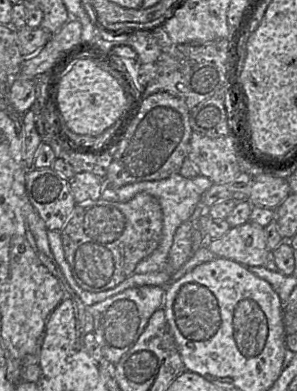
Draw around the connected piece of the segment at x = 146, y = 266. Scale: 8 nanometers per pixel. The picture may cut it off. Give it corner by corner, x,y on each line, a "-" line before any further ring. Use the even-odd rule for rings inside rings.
177,173
165,179
130,183
118,189
113,189
118,196
118,202
127,202
136,194
145,192
154,196
158,200
162,209
163,226
159,245
148,257
137,264
134,270
135,274
155,272
166,266
168,254
177,228
189,219
196,205
200,201
201,195
213,184
214,183
209,178
202,175
186,178

